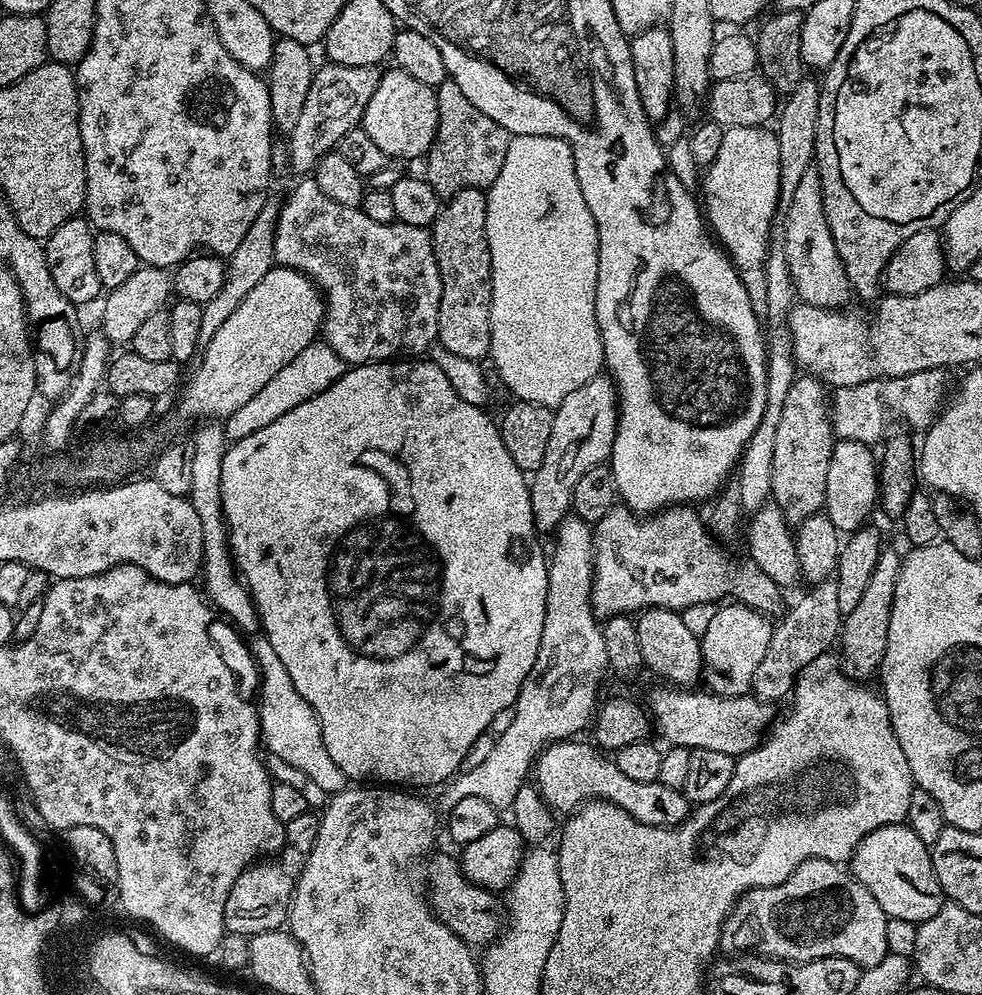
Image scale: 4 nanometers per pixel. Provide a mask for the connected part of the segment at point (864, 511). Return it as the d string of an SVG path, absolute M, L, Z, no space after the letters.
M837 439L830 454L830 470L826 470L826 494L823 511L842 534L851 534L869 523L868 515L876 508L880 495L878 456L869 445Z

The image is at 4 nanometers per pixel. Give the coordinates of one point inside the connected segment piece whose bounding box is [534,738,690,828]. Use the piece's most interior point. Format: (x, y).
(567, 773)

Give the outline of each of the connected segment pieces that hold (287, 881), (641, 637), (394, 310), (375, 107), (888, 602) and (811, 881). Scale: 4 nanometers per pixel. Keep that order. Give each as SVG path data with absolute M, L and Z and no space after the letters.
M276 862L249 864L242 870L242 874L238 874L238 882L230 886L224 907L224 927L227 931L251 938L275 928L283 929L287 925L294 876L282 865L272 863Z
M645 608L635 617L638 630L638 646L642 649L644 668L652 671L654 675L661 676L661 681L685 690L692 690L701 683L704 667L704 655L700 649L700 637L690 632L689 627L683 622L679 611L671 608Z
M300 178L297 180L300 181L293 186L292 193L280 204L280 217L276 223L276 237L274 238L274 254L279 267L292 268L296 272L301 272L320 289L324 298L323 343L328 344L330 350L334 350L334 354L338 354L338 358L342 358L345 365L348 366L395 362L401 358L423 357L437 343L438 318L440 317L440 303L442 302L442 278L438 270L438 262L434 258L431 231L428 228L419 228L418 226L410 226L399 222L394 224L373 222L371 218L366 218L362 209L342 206L338 202L334 202L334 198L326 198L326 194L322 194L322 190L318 190L315 179Z
M392 66L378 82L378 90L370 97L364 111L362 127L370 134L370 142L390 158L416 160L427 157L438 130L438 102L436 89L410 78L402 69Z
M885 547L878 554L878 563L870 574L870 583L862 593L858 606L843 617L838 637L838 648L842 653L842 667L851 679L857 682L868 682L877 675L886 646L890 638L890 610L894 606L894 590L898 586L898 574L902 563L901 553Z
M810 858L786 882L744 893L720 927L720 948L728 954L755 954L797 964L841 956L863 970L886 958L888 917L847 867L835 860Z

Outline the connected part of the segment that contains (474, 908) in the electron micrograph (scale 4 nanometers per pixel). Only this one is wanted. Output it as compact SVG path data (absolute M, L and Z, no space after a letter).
M437 851L426 862L428 864L428 888L426 884L426 899L432 913L441 920L458 938L462 938L470 946L487 946L499 937L506 924L506 908L501 897L491 892L489 888L470 882L462 874L455 855Z

